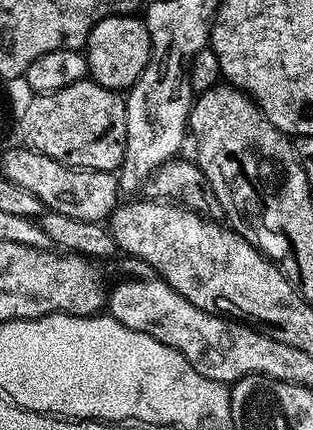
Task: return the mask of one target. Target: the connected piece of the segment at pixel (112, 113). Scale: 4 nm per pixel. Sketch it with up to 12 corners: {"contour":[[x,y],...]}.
{"contour":[[85,77],[33,94],[27,146],[67,167],[119,169],[123,94]]}

